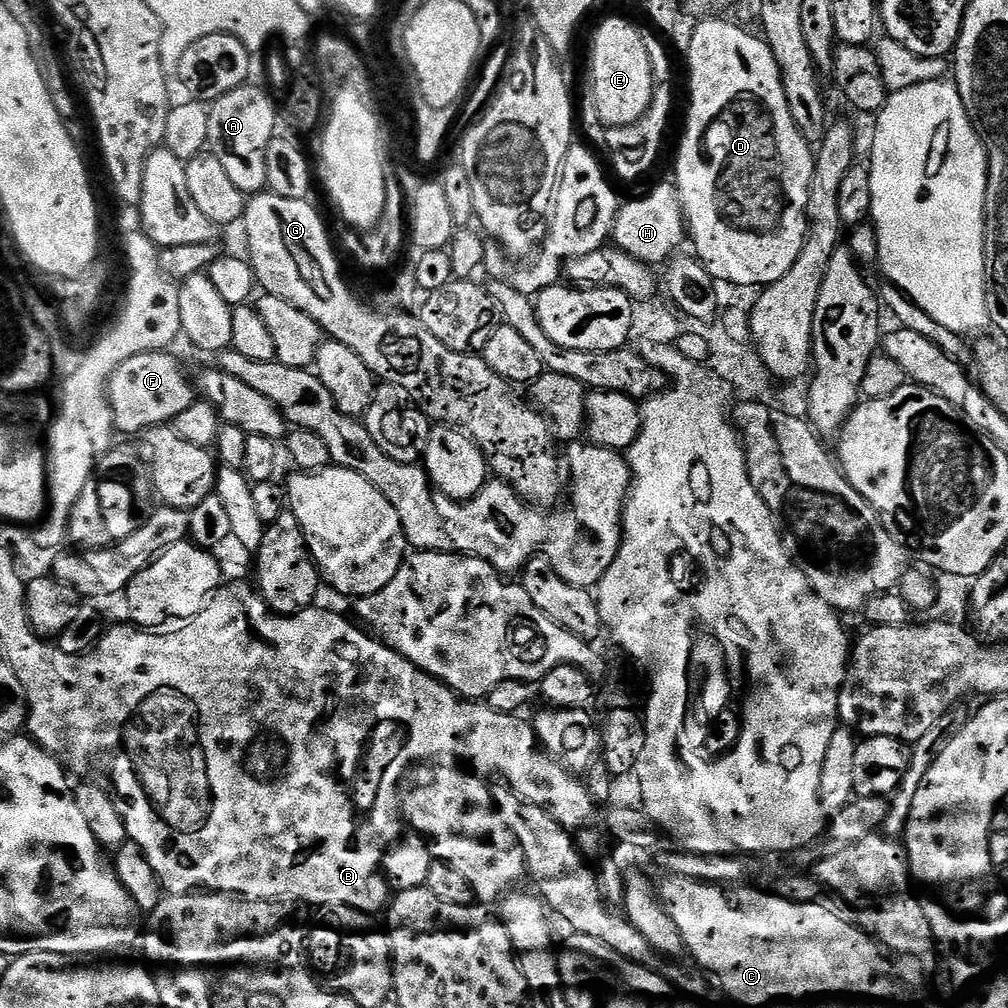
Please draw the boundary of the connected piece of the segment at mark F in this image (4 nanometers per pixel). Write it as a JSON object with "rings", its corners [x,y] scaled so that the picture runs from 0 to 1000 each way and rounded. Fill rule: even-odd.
{"rings":[[[167,347],[137,350],[113,367],[107,377],[106,392],[116,430],[142,431],[149,425],[170,422],[172,415],[196,396],[191,378],[187,378],[182,363],[170,351]]]}

